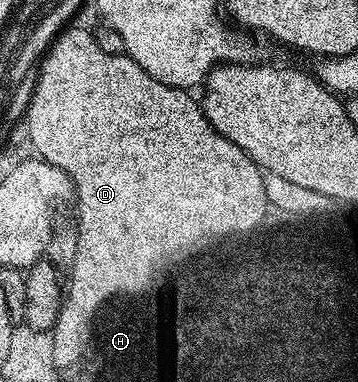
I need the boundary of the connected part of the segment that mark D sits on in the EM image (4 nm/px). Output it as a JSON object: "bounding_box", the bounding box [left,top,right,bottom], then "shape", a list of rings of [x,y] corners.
{"bounding_box":[24,27,268,362],"shape":[[[66,27],[59,32],[49,46],[48,52],[40,61],[37,70],[37,81],[35,91],[31,95],[30,104],[24,114],[26,121],[26,133],[34,144],[33,151],[39,158],[48,164],[55,165],[70,176],[74,185],[76,202],[78,201],[78,225],[76,224],[76,263],[69,270],[68,282],[72,285],[73,298],[69,309],[64,314],[58,314],[57,334],[57,358],[58,362],[72,362],[82,354],[87,338],[90,334],[91,314],[94,314],[95,306],[99,305],[103,298],[110,297],[112,293],[123,290],[134,290],[135,292],[150,285],[154,278],[158,277],[162,269],[169,264],[170,260],[185,257],[188,253],[208,245],[217,237],[226,233],[235,233],[239,230],[249,229],[258,221],[268,209],[266,203],[266,185],[262,182],[263,170],[258,164],[244,152],[236,143],[232,143],[224,135],[215,131],[210,124],[210,118],[205,112],[198,110],[198,105],[193,101],[191,94],[185,89],[170,89],[164,83],[152,79],[144,67],[140,67],[130,57],[118,51],[111,51],[102,47],[102,42],[97,36],[93,37],[86,29],[70,29]]]}

